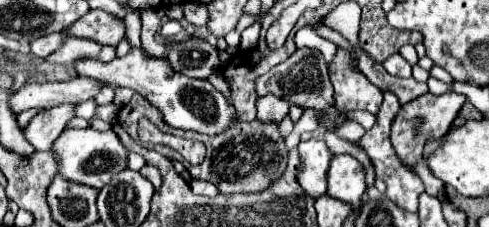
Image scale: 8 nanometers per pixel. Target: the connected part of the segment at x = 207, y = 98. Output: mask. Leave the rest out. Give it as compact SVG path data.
M131 48L127 56L115 58L111 62L99 62L97 58L79 58L79 62L75 62L75 72L79 76L105 80L113 88L127 87L139 92L161 110L163 120L173 128L217 134L227 130L229 122L235 118L235 108L225 102L225 96L209 80L197 80L175 72L167 58L149 58L141 48Z

